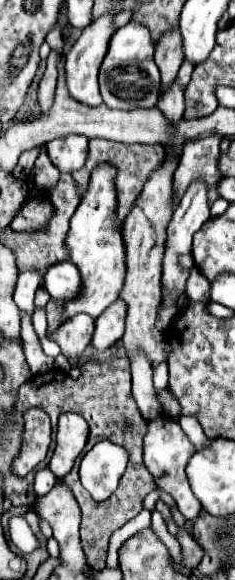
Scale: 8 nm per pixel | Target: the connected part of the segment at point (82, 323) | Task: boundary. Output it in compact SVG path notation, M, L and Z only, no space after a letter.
M78 313L76 317L62 321L58 329L54 333L46 333L46 337L58 343L62 349L62 355L72 361L72 359L78 359L82 351L88 347L94 325L96 325L94 317L88 317L86 313Z

